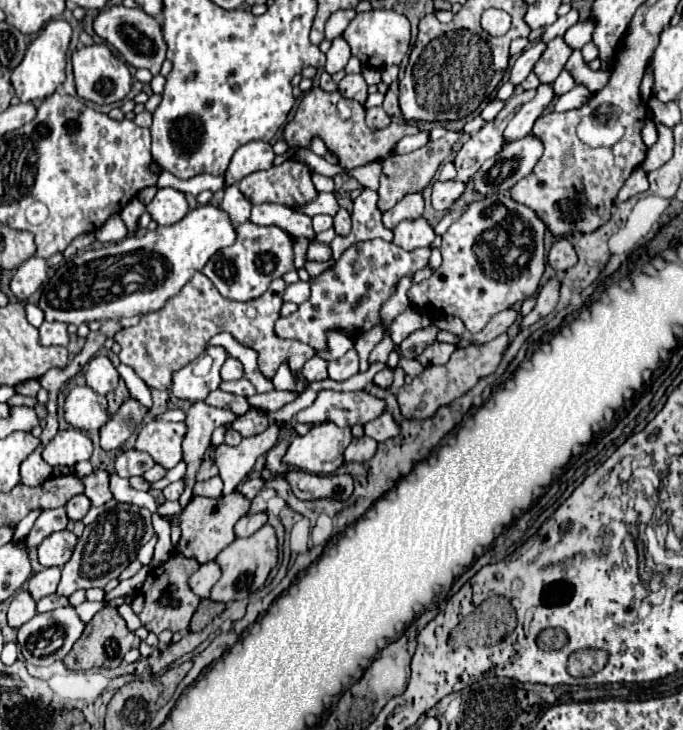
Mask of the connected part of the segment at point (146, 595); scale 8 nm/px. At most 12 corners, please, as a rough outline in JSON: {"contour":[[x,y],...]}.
{"contour":[[196,560],[150,570],[132,610],[146,630],[188,630],[200,598]]}

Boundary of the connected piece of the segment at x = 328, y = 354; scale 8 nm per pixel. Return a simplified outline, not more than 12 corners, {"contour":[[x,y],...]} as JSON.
{"contour":[[328,330],[326,348],[318,350],[324,360],[344,356],[354,342]]}

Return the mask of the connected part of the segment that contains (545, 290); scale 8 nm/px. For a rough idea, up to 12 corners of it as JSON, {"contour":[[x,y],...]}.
{"contour":[[558,280],[544,284],[534,310],[520,320],[520,330],[556,308]]}

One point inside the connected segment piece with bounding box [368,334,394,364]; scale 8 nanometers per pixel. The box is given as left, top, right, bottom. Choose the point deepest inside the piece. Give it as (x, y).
(380, 354)

